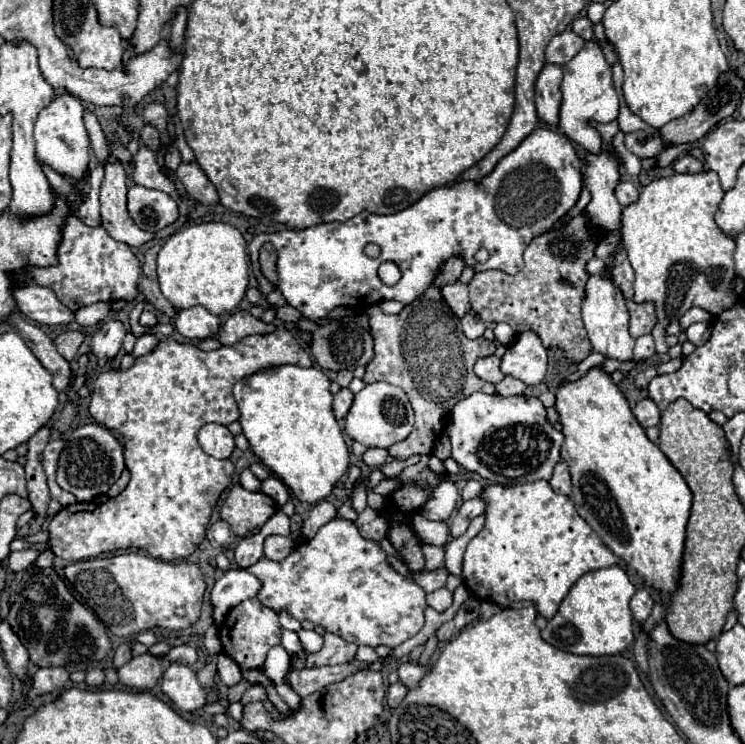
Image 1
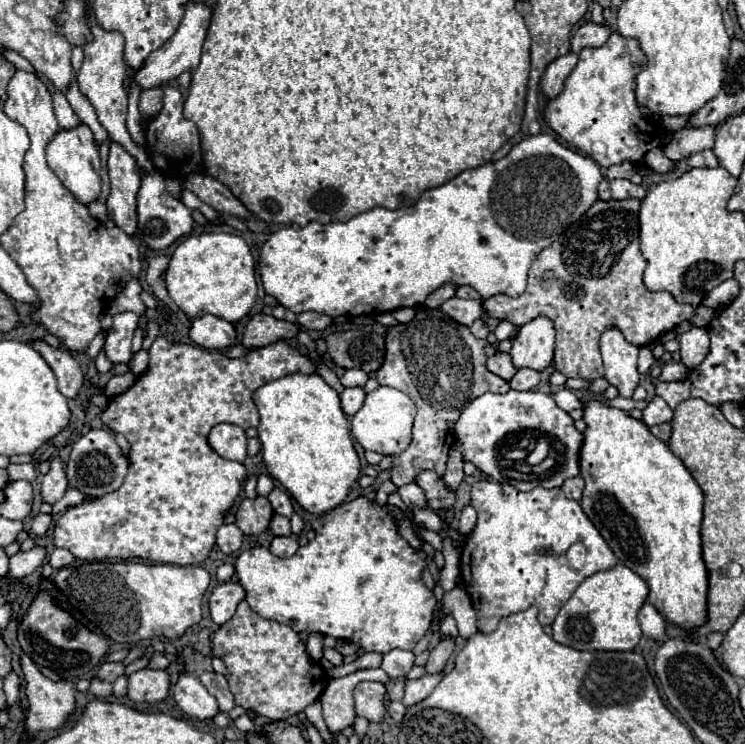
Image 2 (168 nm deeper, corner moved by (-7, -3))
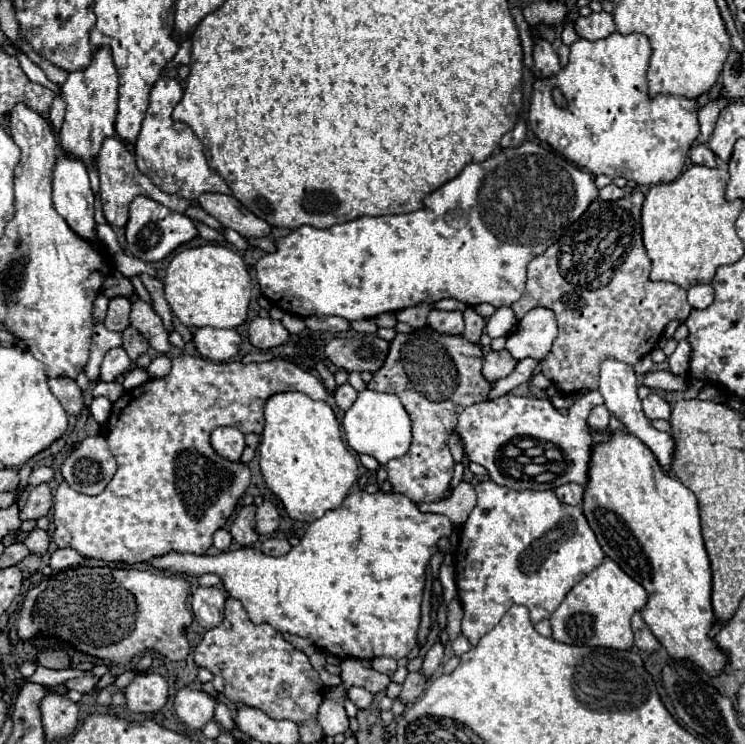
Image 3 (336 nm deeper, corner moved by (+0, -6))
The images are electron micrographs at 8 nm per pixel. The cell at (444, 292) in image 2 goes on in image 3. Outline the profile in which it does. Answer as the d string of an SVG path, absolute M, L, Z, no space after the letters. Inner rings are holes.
M423 303L423 305L401 309L401 311L395 313L395 317L397 317L397 321L403 321L403 323L411 325L413 329L425 329L427 327L427 315L429 315L429 311L431 311L431 305Z

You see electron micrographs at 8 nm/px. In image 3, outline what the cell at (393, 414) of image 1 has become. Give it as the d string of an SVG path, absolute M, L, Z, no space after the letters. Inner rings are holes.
M363 389L357 397L357 401L345 411L343 417L343 429L345 437L351 449L355 449L359 455L371 455L381 465L389 463L391 459L403 457L409 451L411 445L411 419L401 405L399 397L393 393L379 393L371 389Z

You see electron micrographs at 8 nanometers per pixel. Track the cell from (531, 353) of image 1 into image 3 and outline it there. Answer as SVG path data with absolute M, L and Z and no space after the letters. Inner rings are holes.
M545 307L531 309L507 337L507 351L517 359L533 357L541 361L557 337L555 313Z

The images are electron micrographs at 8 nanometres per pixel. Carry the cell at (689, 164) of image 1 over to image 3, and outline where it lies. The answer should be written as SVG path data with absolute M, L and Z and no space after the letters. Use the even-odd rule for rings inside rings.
M693 145L691 147L691 161L705 167L717 167L717 157L707 145Z

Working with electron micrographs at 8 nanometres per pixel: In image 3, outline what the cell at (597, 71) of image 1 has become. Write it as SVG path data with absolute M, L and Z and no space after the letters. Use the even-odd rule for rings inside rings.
M615 31L605 39L575 41L569 63L557 75L537 79L533 85L531 131L539 141L549 143L571 163L593 175L625 177L637 185L657 185L677 179L693 141L699 137L699 109L697 101L687 97L657 95L651 99L645 75L649 57L651 45L643 33L621 35ZM553 87L559 87L565 95L565 109L553 103Z

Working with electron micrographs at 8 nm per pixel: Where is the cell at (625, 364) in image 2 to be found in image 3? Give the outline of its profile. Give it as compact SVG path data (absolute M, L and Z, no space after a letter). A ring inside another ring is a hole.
M607 359L601 363L601 379L599 379L599 393L605 399L605 407L611 411L611 415L615 415L627 433L635 435L637 439L641 439L657 457L659 465L663 471L671 471L671 461L673 461L673 453L675 453L675 441L671 437L671 433L663 433L657 431L653 427L653 423L645 417L643 409L641 409L641 401L637 397L637 375L633 371L631 365L615 361L615 359Z

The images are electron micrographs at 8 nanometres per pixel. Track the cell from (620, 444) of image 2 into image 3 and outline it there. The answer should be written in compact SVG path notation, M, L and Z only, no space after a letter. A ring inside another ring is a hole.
M615 431L611 441L597 443L593 449L589 481L585 485L583 513L605 555L647 589L649 601L641 609L641 617L657 641L667 649L669 657L675 661L689 659L711 677L721 675L729 657L717 647L713 639L709 639L709 629L715 621L711 607L711 567L701 537L697 497L693 491L689 491L673 475L667 475L659 467L649 447L643 445L637 437L625 431Z

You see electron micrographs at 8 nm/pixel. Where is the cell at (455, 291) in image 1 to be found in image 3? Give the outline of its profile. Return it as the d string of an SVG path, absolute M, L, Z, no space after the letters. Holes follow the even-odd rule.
M431 309L429 327L433 327L437 333L461 335L463 329L465 329L463 313L461 311L437 311L437 309Z

